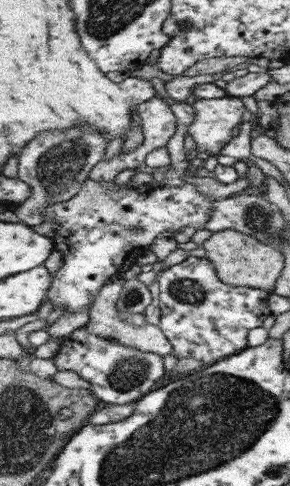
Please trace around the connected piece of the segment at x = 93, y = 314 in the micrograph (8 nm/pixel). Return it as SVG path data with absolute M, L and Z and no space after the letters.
M125 277L108 282L95 299L94 306L89 312L89 332L99 336L99 338L105 338L105 340L111 340L111 342L130 347L142 352L151 352L155 354L173 354L173 346L170 344L169 338L165 336L165 333L158 327L158 325L148 324L143 327L137 327L133 323L129 323L127 319L121 317L117 304L120 298L121 292L123 292L123 286L125 286Z

